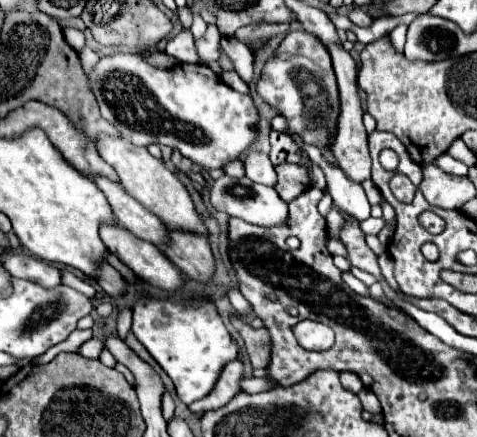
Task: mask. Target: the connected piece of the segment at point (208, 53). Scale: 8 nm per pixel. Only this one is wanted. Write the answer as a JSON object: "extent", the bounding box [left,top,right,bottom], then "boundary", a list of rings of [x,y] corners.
{"extent":[195,23,220,65],"boundary":[[[214,23],[208,26],[203,38],[196,40],[195,46],[202,65],[208,65],[220,57],[220,35]]]}

